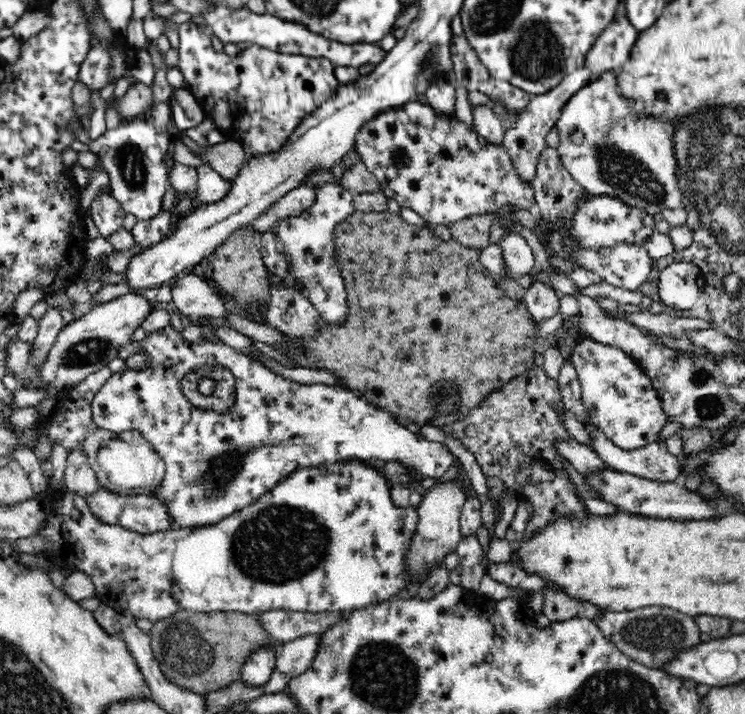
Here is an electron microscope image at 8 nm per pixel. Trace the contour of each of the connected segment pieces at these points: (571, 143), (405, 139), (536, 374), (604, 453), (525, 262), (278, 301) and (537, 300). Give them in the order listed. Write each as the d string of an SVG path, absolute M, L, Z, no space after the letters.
M614 66L586 77L587 82L562 106L555 122L560 161L594 197L616 198L651 215L661 214L664 208L680 208L672 151L674 128L664 118L646 116L642 100L624 96L622 69Z
M425 101L411 102L402 108L390 109L371 120L358 133L354 152L359 162L364 163L376 177L380 190L388 198L396 200L401 208L414 210L433 226L443 224L449 227L466 216L490 214L510 204L526 209L535 202L532 190L524 187L524 183L514 173L510 155L506 153L503 145L488 143L460 121L440 119Z
M534 367L520 377L513 378L505 387L498 392L492 393L480 406L473 408L466 419L455 422L452 426L442 429L447 433L449 439L463 441L476 457L476 461L482 467L485 476L499 476L506 484L511 487L520 501L527 501L533 505L533 515L527 523L524 533L530 534L532 530L542 528L552 515L559 511L567 514L584 514L586 511L583 504L578 500L574 492L574 486L568 480L565 472L565 460L556 452L553 446L555 437L566 437L566 430L560 425L554 402L561 399L560 391L556 381L546 377L546 373L540 367Z
M581 422L584 428L584 431L587 432L589 440L587 441L586 446L593 450L593 452L602 460L603 465L606 468L610 468L616 471L626 472L630 475L640 475L645 476L646 478L652 478L654 480L670 480L677 482L679 478L679 457L671 454L670 440L656 440L647 446L638 448L624 450L614 441L608 439L604 435L604 431L598 429L596 423L590 422Z
M510 232L500 239L500 243L511 272L534 274L534 252L522 236Z
M268 272L271 288L271 307L267 312L271 327L281 328L291 336L312 334L319 312L310 299L285 276Z
M533 277L533 282L526 287L523 300L537 323L558 314L561 298L561 291L550 283L536 281Z

